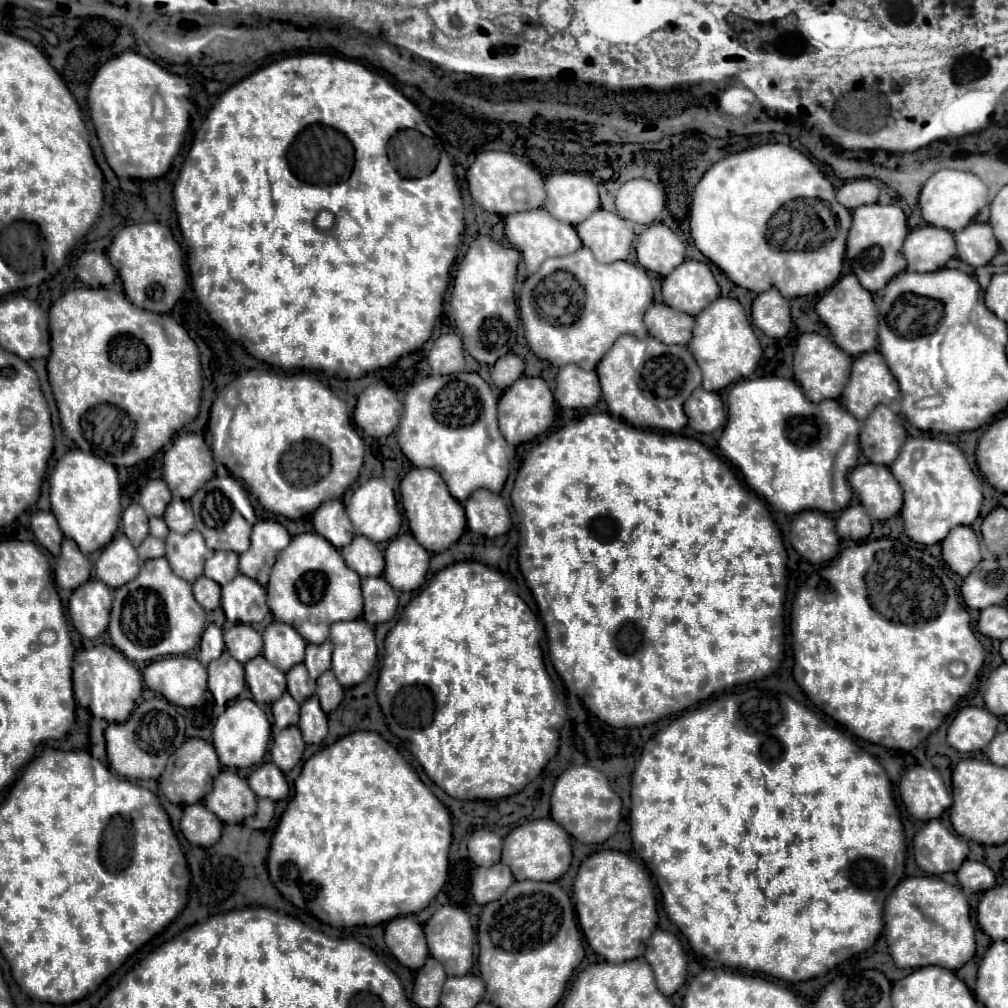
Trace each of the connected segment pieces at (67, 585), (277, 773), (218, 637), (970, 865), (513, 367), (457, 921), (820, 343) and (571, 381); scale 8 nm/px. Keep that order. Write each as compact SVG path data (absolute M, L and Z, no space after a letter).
M63 539L61 555L57 559L55 567L55 581L63 589L77 589L89 579L89 561L87 557L77 549L77 543L73 539Z
M263 763L249 775L249 787L257 797L267 797L271 801L281 801L289 795L289 785L285 781L285 775L277 765Z
M211 623L211 625L205 629L205 633L203 633L197 659L199 659L203 665L209 665L209 661L215 661L215 659L223 653L223 649L225 649L223 629Z
M969 859L957 871L957 879L959 879L959 883L961 883L963 889L975 891L975 893L987 891L987 889L991 889L995 885L993 871L985 863L981 863L981 861L969 861Z
M507 353L505 357L501 357L501 361L497 361L497 365L493 365L491 379L499 389L507 389L523 375L523 367L525 363L521 357L517 357L515 353Z
M443 905L439 907L433 917L425 923L425 937L427 937L427 945L429 945L429 953L441 961L441 965L445 965L445 973L447 975L465 975L469 973L469 969L473 967L473 925L469 915L453 905Z
M803 333L797 341L795 359L793 359L793 373L795 381L801 385L805 397L809 401L823 401L823 399L837 399L849 379L853 357L849 357L843 349L837 349L831 339L819 333Z
M565 365L557 373L555 399L563 409L589 409L601 397L601 383L595 371L585 371L579 365Z

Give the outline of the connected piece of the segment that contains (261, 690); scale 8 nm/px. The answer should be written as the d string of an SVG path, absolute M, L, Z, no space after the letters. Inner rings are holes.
M263 655L245 663L245 681L257 703L271 705L287 691L285 673L271 665Z

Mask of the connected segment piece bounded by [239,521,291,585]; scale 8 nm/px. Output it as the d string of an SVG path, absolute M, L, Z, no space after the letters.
M259 521L253 525L251 547L243 555L239 555L241 573L253 577L261 585L267 585L273 561L285 545L289 545L291 535L277 521Z

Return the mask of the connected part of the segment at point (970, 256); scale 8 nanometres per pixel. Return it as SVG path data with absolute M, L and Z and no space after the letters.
M971 223L961 233L955 233L957 257L971 267L987 265L999 251L997 239L989 223Z

